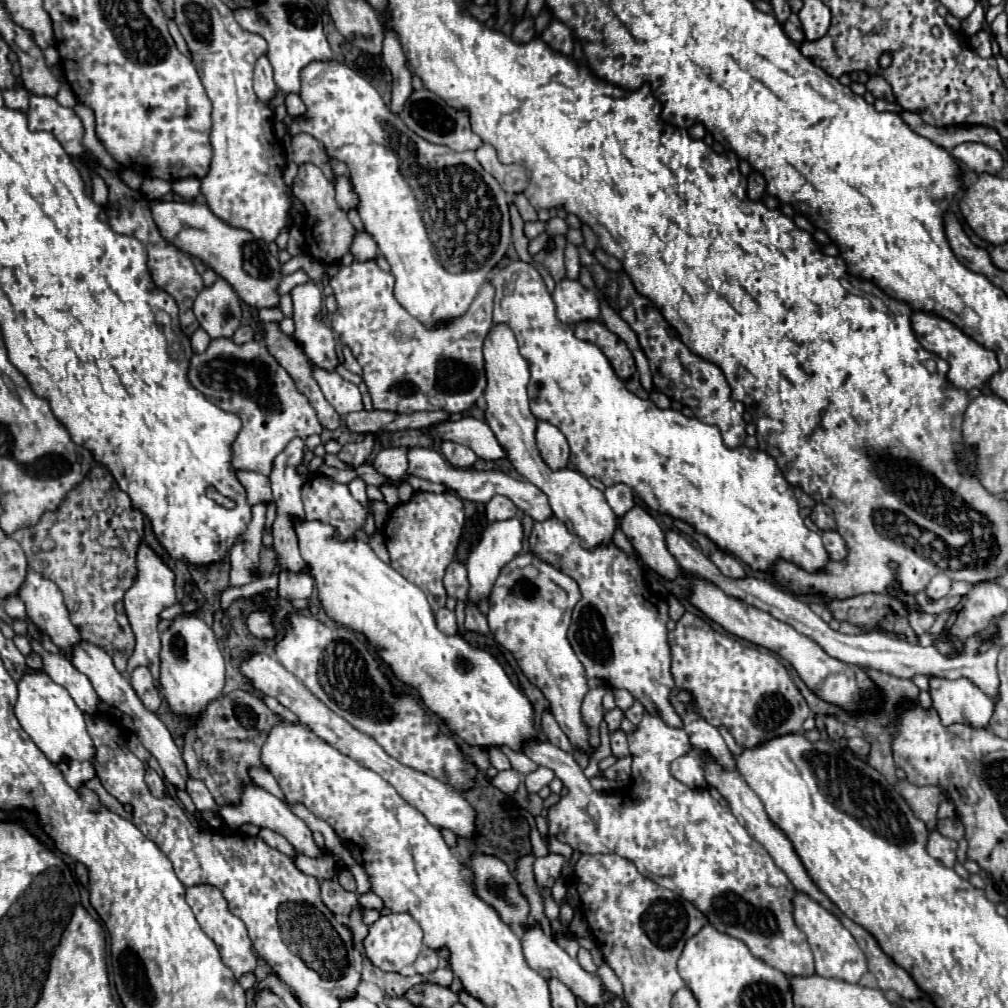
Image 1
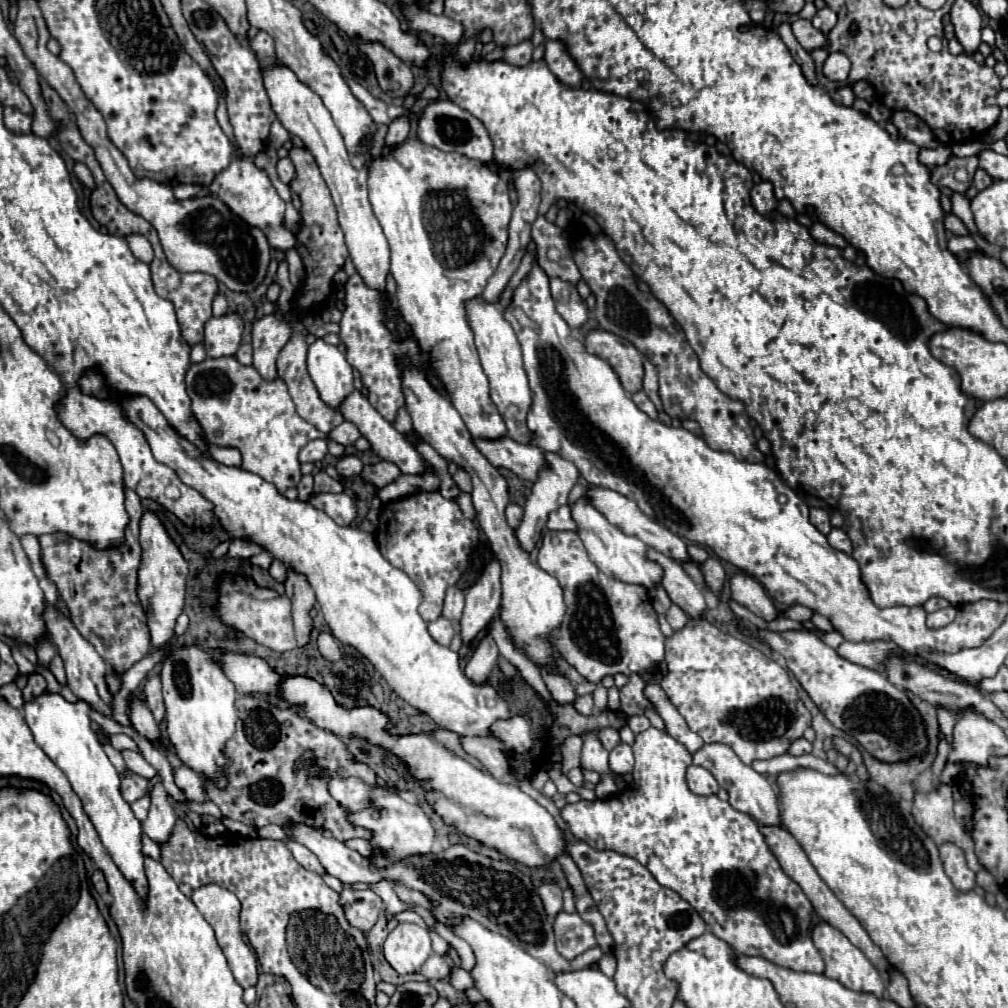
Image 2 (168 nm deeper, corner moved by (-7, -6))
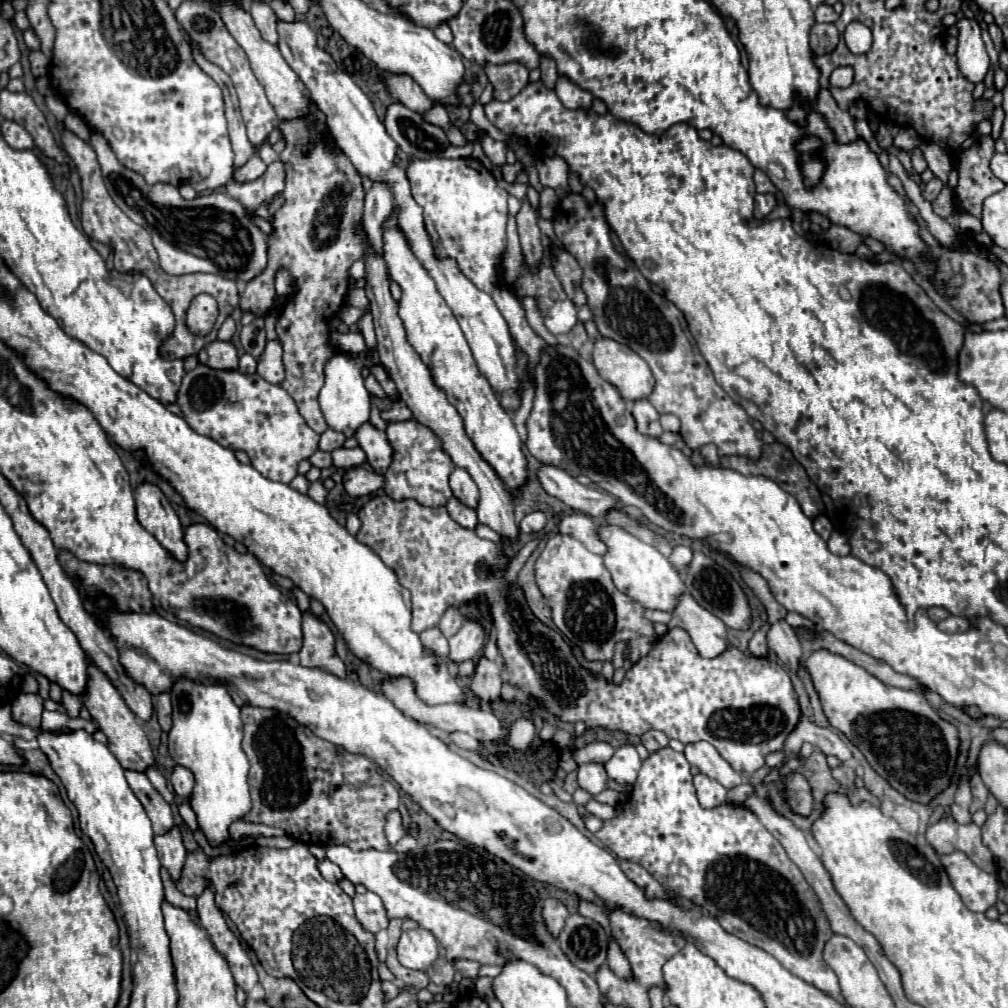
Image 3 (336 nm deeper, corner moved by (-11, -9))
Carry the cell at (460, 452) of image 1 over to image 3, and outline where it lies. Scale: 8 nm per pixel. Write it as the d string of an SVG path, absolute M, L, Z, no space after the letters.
M454 468L454 472L450 474L450 488L454 492L454 496L464 502L470 508L476 508L478 504L478 488L474 484L474 480L470 478L470 474L462 468Z

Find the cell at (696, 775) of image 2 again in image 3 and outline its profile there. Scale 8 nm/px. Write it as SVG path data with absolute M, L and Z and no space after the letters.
M706 774L694 776L694 786L696 786L698 800L704 808L714 808L726 802L726 788L720 786L716 780L708 778Z

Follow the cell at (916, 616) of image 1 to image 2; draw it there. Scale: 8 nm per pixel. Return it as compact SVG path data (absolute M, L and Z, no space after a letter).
M946 607L946 609L940 609L940 611L934 611L928 615L928 627L932 629L938 629L938 627L944 627L948 623L952 623L952 619L956 617L956 609L954 607Z

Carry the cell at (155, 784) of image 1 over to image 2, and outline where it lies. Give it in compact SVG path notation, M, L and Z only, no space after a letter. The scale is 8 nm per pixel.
M156 783L154 791L152 791L152 805L150 805L148 817L142 823L144 833L154 843L164 845L164 843L168 843L174 825L176 825L176 813L166 799L166 789L162 787L162 783Z

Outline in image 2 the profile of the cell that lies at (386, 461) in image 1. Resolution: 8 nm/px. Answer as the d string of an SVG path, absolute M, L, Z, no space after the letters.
M378 461L378 463L372 463L372 465L364 465L364 469L360 473L360 477L366 483L370 483L378 489L392 483L398 475L400 475L400 469L394 463L388 463L388 461Z

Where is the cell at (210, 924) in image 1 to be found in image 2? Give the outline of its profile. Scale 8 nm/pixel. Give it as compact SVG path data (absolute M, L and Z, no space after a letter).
M202 885L200 889L194 891L192 895L194 905L198 907L198 911L202 913L202 917L212 925L218 945L222 947L228 965L236 977L236 981L246 989L250 985L256 985L258 979L258 963L256 963L256 955L252 951L252 947L242 939L242 931L240 931L240 923L238 923L238 913L240 913L240 901L236 899L234 893L230 893L228 889L220 887L220 885Z

